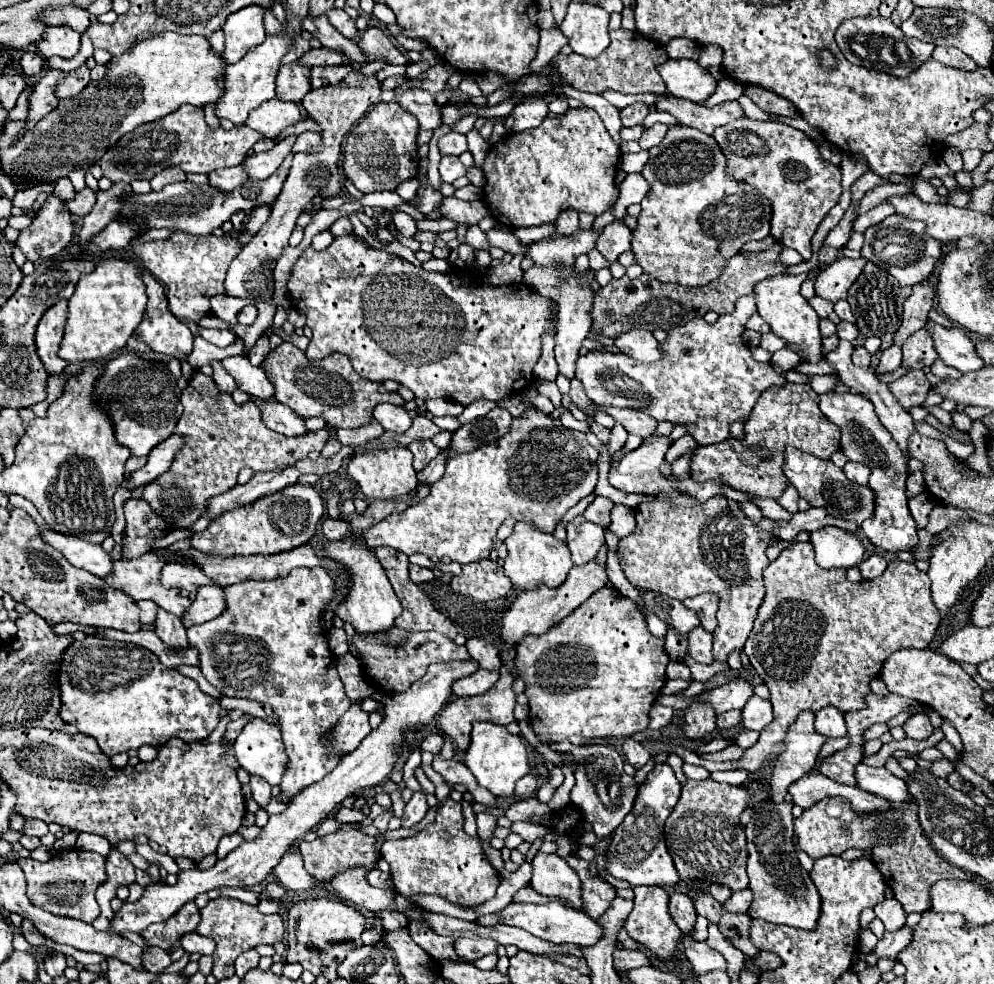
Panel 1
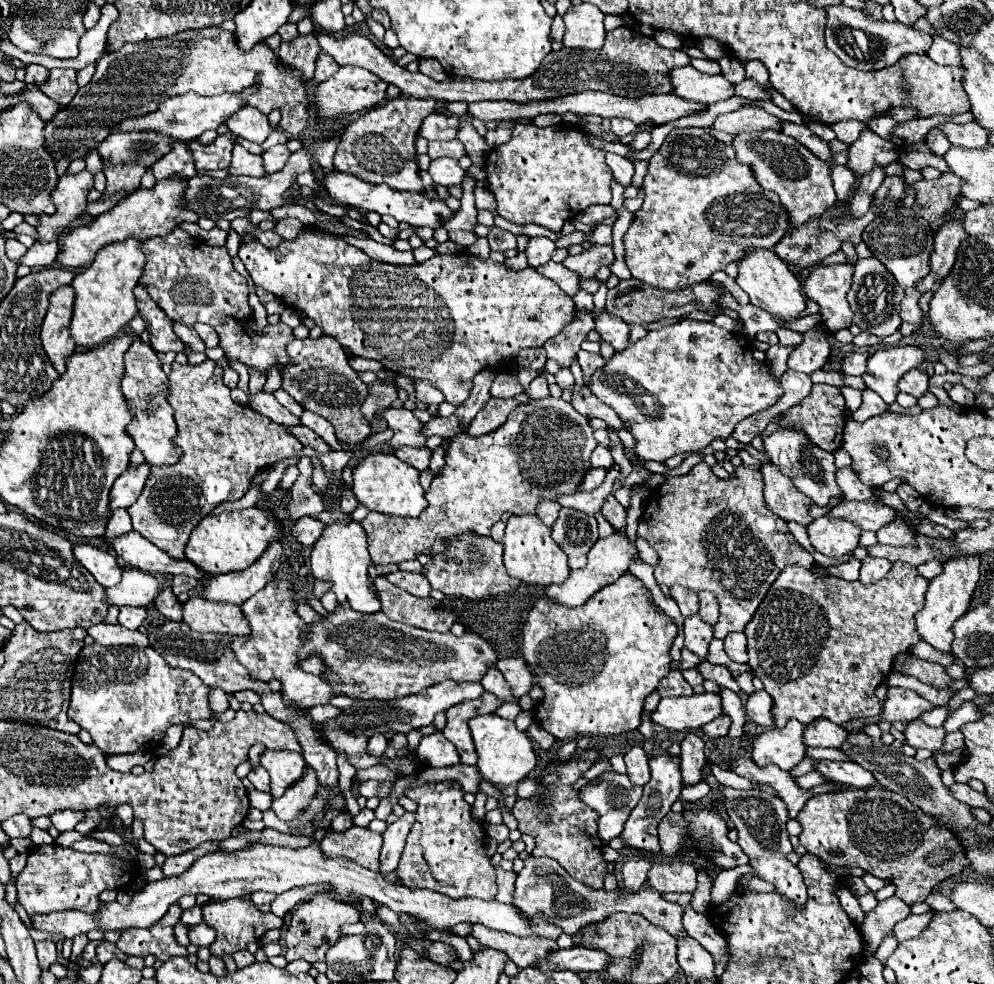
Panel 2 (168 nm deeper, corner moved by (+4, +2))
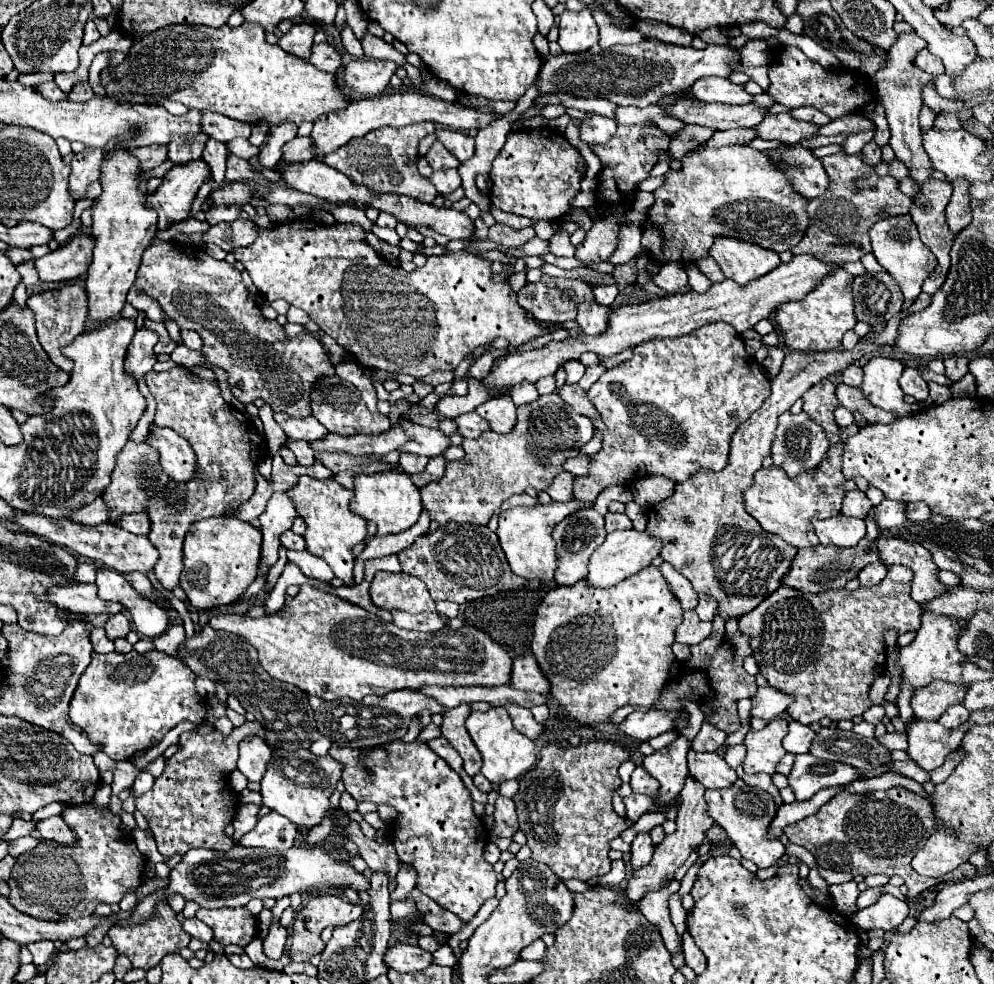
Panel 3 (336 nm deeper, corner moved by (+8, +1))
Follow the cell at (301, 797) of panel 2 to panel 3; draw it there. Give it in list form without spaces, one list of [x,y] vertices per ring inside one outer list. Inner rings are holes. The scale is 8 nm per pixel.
[[[271,811],[261,817],[255,829],[245,833],[237,843],[243,847],[265,847],[265,849],[291,849],[297,837],[297,827],[283,815]]]

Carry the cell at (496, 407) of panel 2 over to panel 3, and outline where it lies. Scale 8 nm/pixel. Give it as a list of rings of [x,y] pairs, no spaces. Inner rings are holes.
[[[509,395],[493,397],[475,409],[483,419],[489,421],[491,429],[497,433],[509,433],[517,421],[517,407]]]

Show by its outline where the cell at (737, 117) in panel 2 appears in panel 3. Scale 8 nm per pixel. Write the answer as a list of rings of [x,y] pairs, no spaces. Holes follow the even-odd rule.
[[[781,113],[781,115],[765,117],[755,127],[755,131],[761,139],[775,139],[775,141],[781,141],[785,145],[795,145],[803,139],[815,137],[819,131],[819,125],[799,121],[791,113]]]

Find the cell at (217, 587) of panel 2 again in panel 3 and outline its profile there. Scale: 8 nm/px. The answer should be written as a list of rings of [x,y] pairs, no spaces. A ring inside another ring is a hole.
[[[275,491],[267,501],[265,513],[259,517],[261,533],[263,533],[263,551],[261,551],[261,565],[259,571],[267,573],[271,565],[277,563],[277,549],[279,549],[279,535],[291,529],[293,519],[297,517],[293,501],[287,493]]]

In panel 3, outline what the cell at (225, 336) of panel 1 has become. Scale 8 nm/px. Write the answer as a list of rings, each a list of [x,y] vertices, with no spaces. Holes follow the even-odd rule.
[[[181,331],[181,339],[183,339],[183,345],[189,349],[201,349],[203,345],[201,337],[195,331]]]

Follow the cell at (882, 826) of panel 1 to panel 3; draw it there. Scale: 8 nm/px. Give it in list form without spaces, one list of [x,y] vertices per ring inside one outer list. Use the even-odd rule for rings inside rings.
[[[893,787],[887,791],[869,791],[869,793],[849,793],[841,791],[829,803],[825,803],[819,813],[805,817],[799,823],[787,825],[783,833],[789,843],[805,847],[817,861],[819,867],[831,871],[847,871],[855,875],[899,875],[907,885],[907,899],[917,897],[925,889],[937,887],[947,881],[975,877],[977,869],[971,863],[963,863],[959,873],[947,873],[943,879],[927,879],[921,877],[913,867],[911,859],[917,849],[921,849],[927,837],[935,831],[933,809],[929,799],[911,793],[901,787]]]

